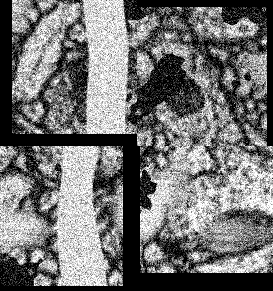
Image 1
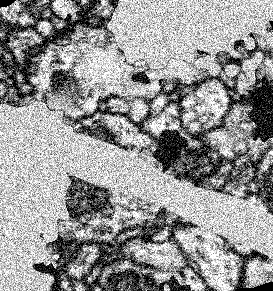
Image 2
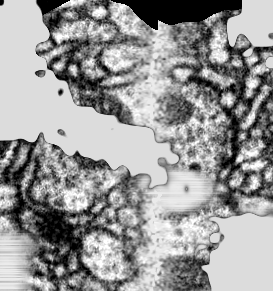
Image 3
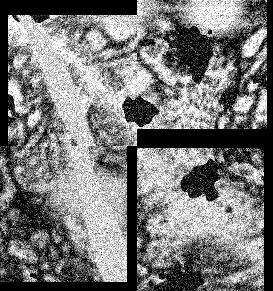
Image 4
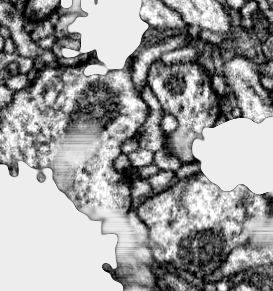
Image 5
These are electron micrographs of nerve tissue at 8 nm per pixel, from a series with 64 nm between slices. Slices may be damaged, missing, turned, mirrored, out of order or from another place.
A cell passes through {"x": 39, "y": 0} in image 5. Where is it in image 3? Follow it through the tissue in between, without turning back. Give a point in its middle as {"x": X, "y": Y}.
{"x": 84, "y": 30}

